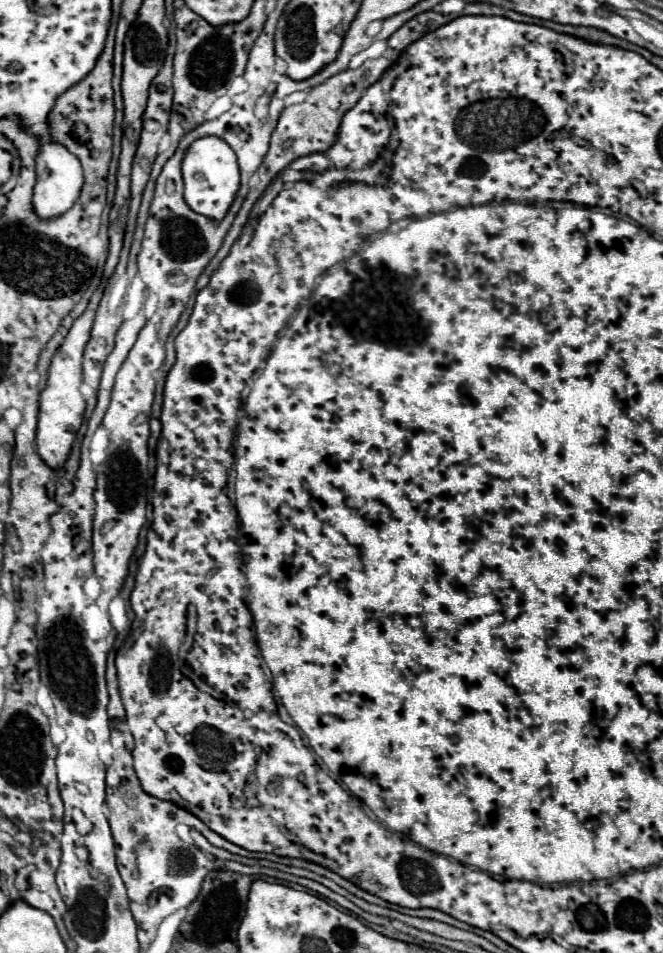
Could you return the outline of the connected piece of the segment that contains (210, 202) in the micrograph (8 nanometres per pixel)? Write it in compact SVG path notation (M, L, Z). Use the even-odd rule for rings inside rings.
M199 138L195 140L185 158L183 158L183 180L185 180L185 202L187 206L203 214L211 220L223 220L227 214L237 190L239 190L239 168L237 168L237 158L233 150L219 138ZM195 172L201 174L201 180L195 180Z

